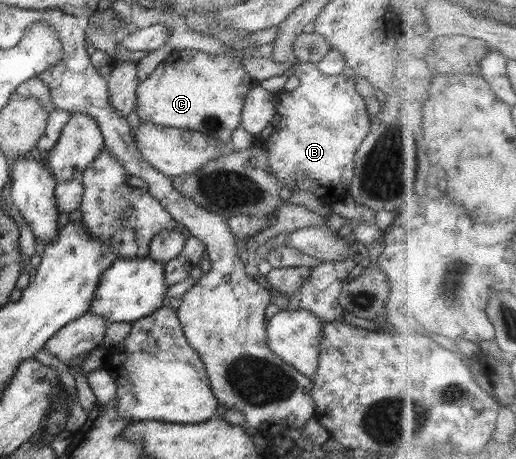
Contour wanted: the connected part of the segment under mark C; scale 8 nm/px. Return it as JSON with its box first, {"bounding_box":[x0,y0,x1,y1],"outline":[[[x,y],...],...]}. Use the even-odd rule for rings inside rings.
{"bounding_box":[135,49,260,143],"outline":[[[188,49],[184,52],[176,52],[172,57],[162,61],[155,70],[150,73],[150,75],[145,80],[139,80],[137,89],[136,89],[136,102],[135,108],[138,114],[138,118],[141,122],[148,121],[156,126],[164,127],[176,127],[191,131],[200,131],[205,135],[211,136],[212,138],[220,139],[225,143],[228,143],[231,139],[232,133],[241,125],[241,110],[244,104],[245,96],[247,92],[254,86],[260,84],[260,81],[252,78],[244,69],[243,64],[241,64],[241,59],[232,57],[230,55],[212,55],[196,49]]]}

